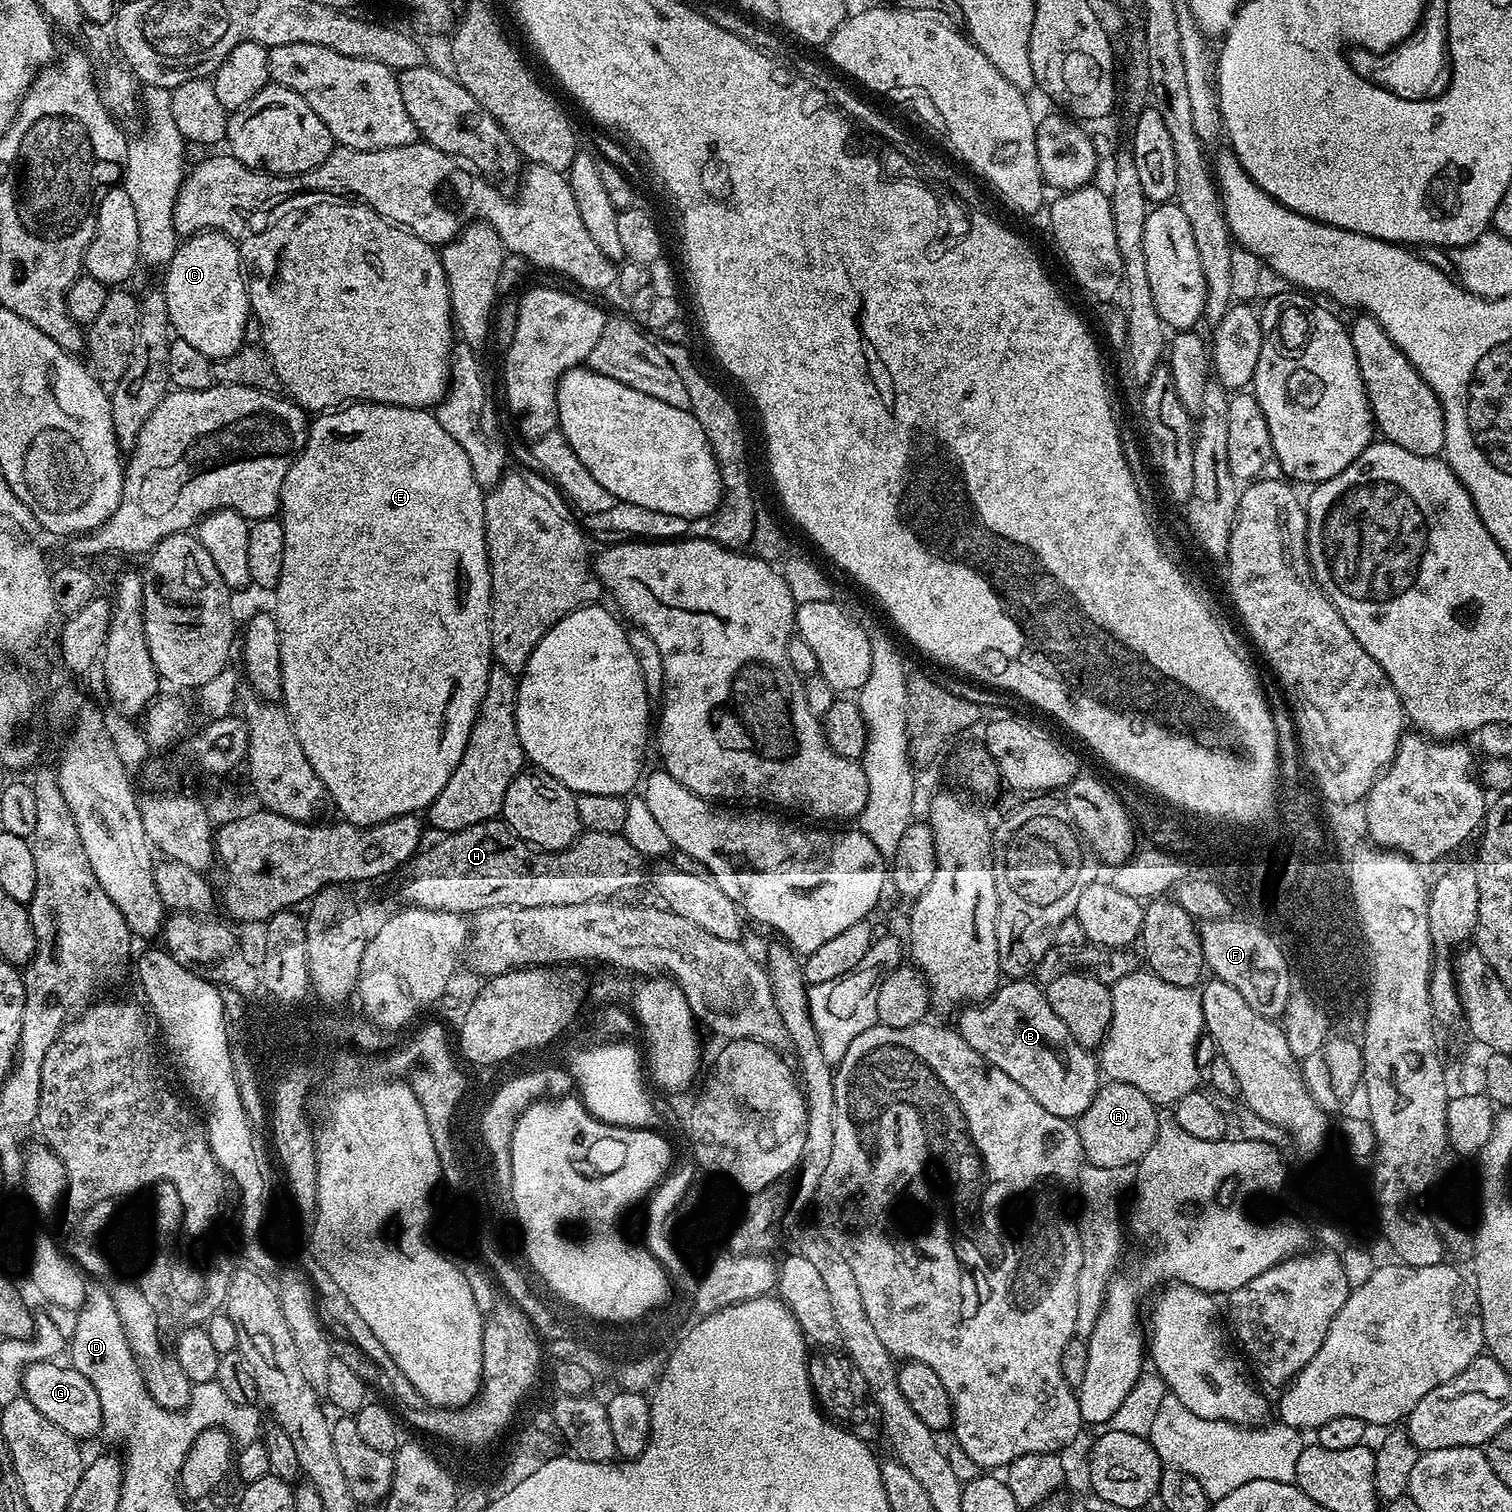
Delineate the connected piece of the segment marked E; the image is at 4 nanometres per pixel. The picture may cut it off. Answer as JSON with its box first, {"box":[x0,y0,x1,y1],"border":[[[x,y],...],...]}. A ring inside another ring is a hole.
{"box":[274,402,494,828],"border":[[[353,402],[343,405],[335,410],[319,413],[309,423],[308,440],[304,443],[304,449],[296,455],[296,461],[290,466],[290,470],[284,479],[284,485],[280,491],[280,510],[278,519],[284,526],[286,534],[286,550],[282,554],[282,578],[274,589],[276,596],[276,608],[274,615],[278,622],[278,634],[280,635],[280,657],[282,658],[282,707],[288,713],[288,720],[296,735],[296,740],[302,746],[302,754],[310,762],[314,774],[322,782],[327,799],[336,803],[336,808],[341,812],[343,819],[349,824],[356,824],[359,828],[368,828],[372,824],[381,824],[387,820],[393,820],[399,816],[410,816],[423,813],[438,798],[442,786],[450,782],[450,774],[458,766],[462,754],[466,750],[466,742],[470,738],[470,730],[476,721],[476,715],[480,713],[480,703],[486,694],[486,678],[494,666],[492,659],[492,631],[488,625],[488,615],[492,609],[492,587],[490,586],[490,566],[488,565],[488,547],[486,546],[486,534],[484,533],[484,497],[485,489],[474,478],[474,470],[470,470],[470,458],[466,458],[466,450],[442,430],[435,415],[423,408],[403,408],[393,404],[369,404],[367,402]]]}

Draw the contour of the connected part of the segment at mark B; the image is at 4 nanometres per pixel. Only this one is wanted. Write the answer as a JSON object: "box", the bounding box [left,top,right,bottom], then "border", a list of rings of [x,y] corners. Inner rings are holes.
{"box":[958,978,1102,1121],"border":[[[1012,978],[1001,983],[993,996],[975,1006],[963,1009],[958,1023],[958,1031],[969,1046],[988,1064],[998,1066],[1002,1074],[1010,1074],[1038,1106],[1058,1114],[1058,1118],[1075,1121],[1094,1102],[1096,1092],[1102,1087],[1101,1065],[1089,1049],[1076,1041],[1074,1034],[1066,1030],[1066,1022],[1054,1014],[1045,989],[1032,978]]]}

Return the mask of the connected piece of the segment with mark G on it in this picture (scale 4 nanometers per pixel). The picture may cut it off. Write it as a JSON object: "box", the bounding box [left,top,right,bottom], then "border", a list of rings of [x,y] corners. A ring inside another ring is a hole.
{"box":[23,1361,104,1442],"border":[[[40,1361],[24,1370],[23,1395],[41,1414],[46,1414],[54,1426],[66,1430],[78,1442],[85,1442],[91,1436],[100,1436],[104,1427],[102,1402],[98,1402],[98,1390],[90,1386],[88,1379],[77,1368],[65,1366],[60,1362]]]}

